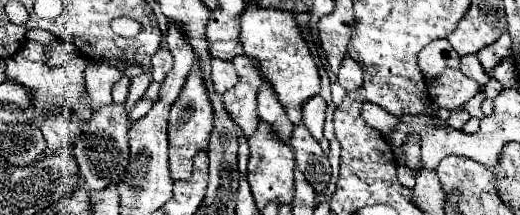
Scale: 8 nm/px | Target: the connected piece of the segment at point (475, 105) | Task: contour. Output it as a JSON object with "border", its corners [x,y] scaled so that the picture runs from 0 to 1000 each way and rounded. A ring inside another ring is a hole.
{"border":[[[923,423],[923,433],[915,433],[896,488],[892,488],[892,516],[900,516],[908,544],[931,544],[931,526],[927,526],[927,470],[931,470],[935,451],[931,451],[931,433]]]}

